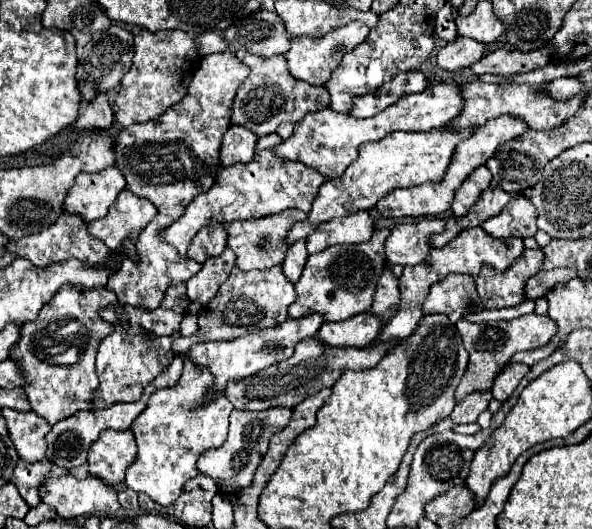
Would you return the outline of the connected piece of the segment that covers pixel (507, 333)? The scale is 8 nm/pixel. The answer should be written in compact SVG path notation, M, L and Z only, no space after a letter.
M526 314L514 320L502 320L502 322L484 322L484 324L472 324L466 320L458 320L456 328L462 336L464 348L470 354L468 358L468 366L466 372L462 376L462 382L456 388L456 404L460 404L466 396L470 394L480 394L480 392L488 392L494 384L494 378L506 368L506 364L510 362L510 358L516 352L522 350L534 350L534 348L542 348L550 342L550 338L556 334L558 326L554 320L550 320L548 316L538 316L538 314Z

